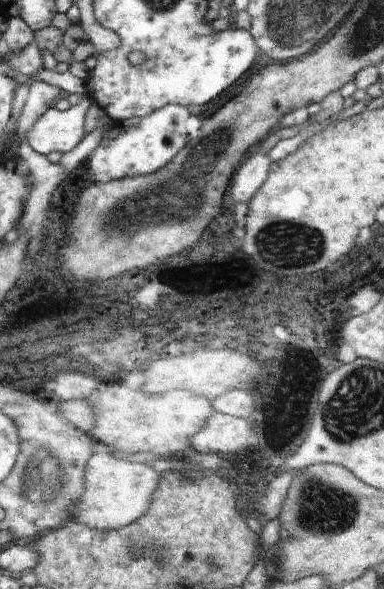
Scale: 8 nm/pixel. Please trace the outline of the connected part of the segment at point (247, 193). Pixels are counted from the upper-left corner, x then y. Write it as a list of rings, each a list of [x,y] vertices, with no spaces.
[[[255,150],[251,153],[248,161],[240,167],[239,173],[233,179],[230,203],[248,203],[266,181],[271,162],[268,154],[263,151]]]

